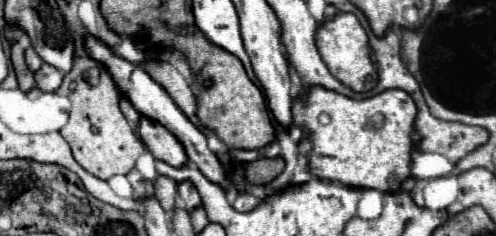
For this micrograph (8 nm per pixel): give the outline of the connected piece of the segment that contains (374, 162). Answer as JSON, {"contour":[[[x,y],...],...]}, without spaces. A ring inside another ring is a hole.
{"contour":[[[310,87],[306,99],[292,105],[294,123],[306,131],[312,143],[308,155],[310,173],[320,179],[382,193],[402,191],[402,183],[410,177],[416,113],[414,99],[402,89],[384,91],[368,99],[350,99],[324,87]]]}

